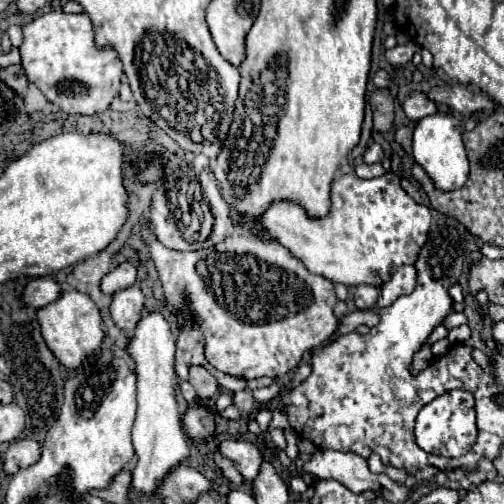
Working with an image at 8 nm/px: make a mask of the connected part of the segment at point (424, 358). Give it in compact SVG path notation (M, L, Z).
M426 343L416 355L414 355L414 365L412 365L412 371L422 371L424 367L427 367L432 362L433 354L431 346Z

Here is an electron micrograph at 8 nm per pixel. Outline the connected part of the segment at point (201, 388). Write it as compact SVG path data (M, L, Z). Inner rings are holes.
M190 367L188 381L192 383L192 387L196 389L200 399L210 399L210 397L220 393L216 379L204 367Z

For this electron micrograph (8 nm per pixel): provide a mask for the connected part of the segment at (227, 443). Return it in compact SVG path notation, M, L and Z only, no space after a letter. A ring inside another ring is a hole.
M232 437L232 439L224 439L218 445L218 449L226 459L234 463L234 467L242 473L246 483L250 483L258 475L262 455L254 441L246 441L244 437Z

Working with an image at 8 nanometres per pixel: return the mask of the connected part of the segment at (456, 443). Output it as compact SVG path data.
M450 391L436 397L432 403L424 405L418 413L414 427L416 443L426 451L442 457L460 457L472 449L476 443L476 417L474 417L474 399L468 391Z

